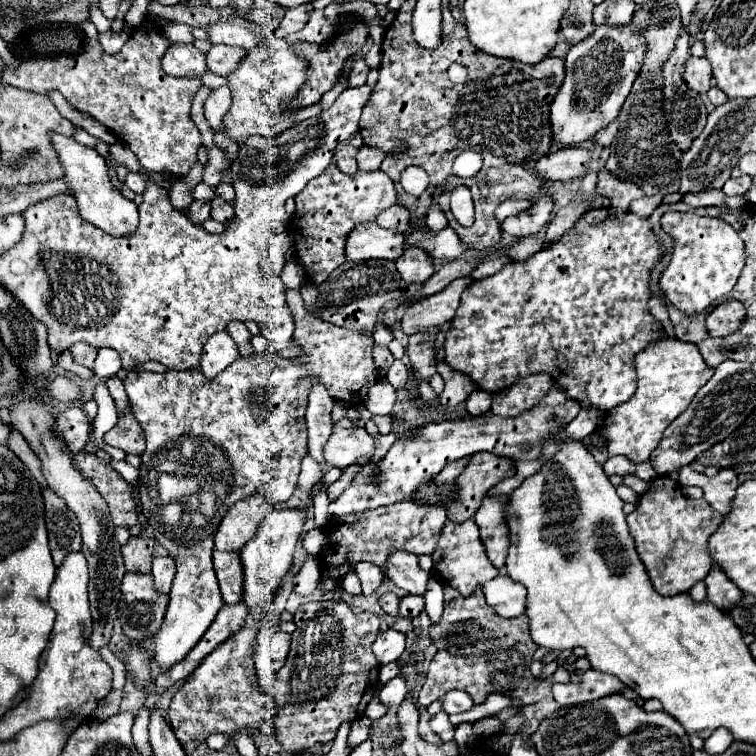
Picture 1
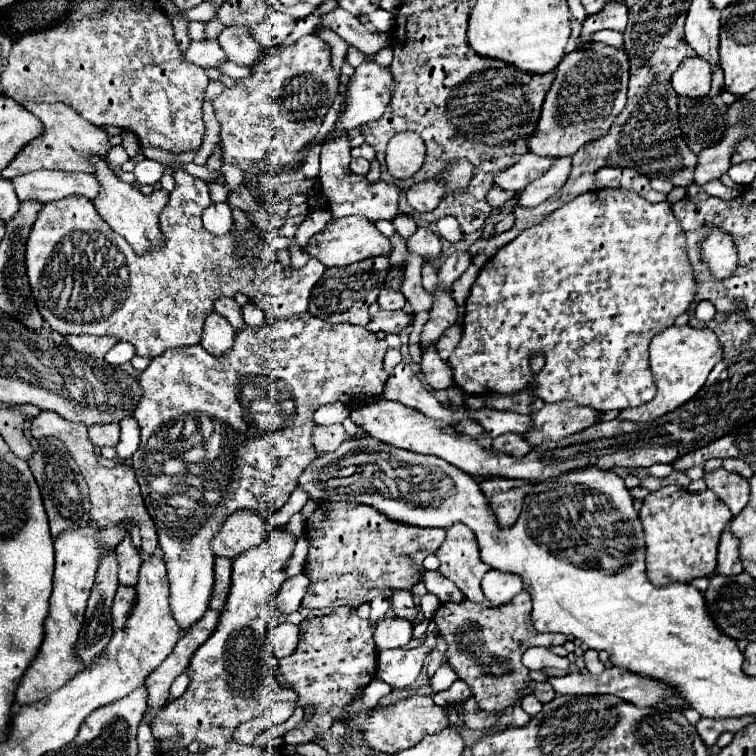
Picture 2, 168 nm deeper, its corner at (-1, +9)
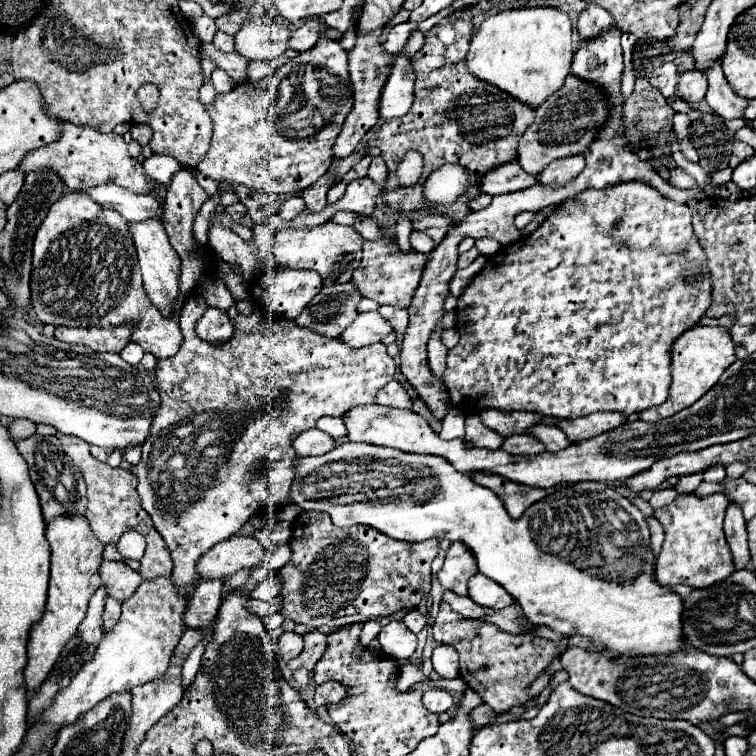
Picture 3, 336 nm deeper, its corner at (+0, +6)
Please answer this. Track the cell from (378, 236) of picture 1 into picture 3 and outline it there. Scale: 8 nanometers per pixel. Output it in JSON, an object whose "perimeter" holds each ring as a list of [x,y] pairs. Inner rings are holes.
{"perimeter":[[[325,223],[319,227],[301,227],[279,231],[273,239],[273,255],[279,267],[285,269],[313,269],[323,277],[325,285],[345,283],[355,271],[355,261],[361,259],[363,237],[351,225]]]}

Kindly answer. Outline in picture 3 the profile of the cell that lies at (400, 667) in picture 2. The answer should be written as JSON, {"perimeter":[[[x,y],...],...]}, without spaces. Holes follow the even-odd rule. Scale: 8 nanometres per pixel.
{"perimeter":[[[441,645],[433,651],[433,669],[443,677],[443,679],[455,679],[459,677],[459,659],[453,647]]]}

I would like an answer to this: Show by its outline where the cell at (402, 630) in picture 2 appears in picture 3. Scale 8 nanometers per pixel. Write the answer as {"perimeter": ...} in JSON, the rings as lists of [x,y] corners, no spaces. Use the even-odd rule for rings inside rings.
{"perimeter":[[[391,619],[379,633],[379,645],[381,649],[395,659],[409,659],[415,649],[417,649],[417,635],[411,633],[403,621],[395,621]]]}

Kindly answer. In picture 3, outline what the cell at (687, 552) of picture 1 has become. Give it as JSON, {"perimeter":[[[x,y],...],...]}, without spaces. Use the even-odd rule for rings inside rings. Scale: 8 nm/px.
{"perimeter":[[[693,493],[679,495],[671,505],[657,509],[655,517],[663,525],[665,541],[657,557],[655,579],[659,585],[671,587],[677,583],[689,585],[693,589],[707,589],[715,583],[725,581],[735,571],[731,549],[723,533],[723,517],[729,499],[723,493],[709,497],[697,497]]]}

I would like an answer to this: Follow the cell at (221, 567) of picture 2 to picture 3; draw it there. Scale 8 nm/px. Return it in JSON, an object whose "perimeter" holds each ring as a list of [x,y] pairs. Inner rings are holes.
{"perimeter":[[[199,581],[193,597],[183,613],[183,623],[189,629],[207,629],[219,611],[223,581]]]}

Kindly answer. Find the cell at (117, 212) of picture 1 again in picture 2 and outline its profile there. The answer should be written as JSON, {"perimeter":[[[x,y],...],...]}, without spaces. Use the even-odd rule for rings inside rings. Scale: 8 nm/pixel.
{"perimeter":[[[90,156],[90,164],[94,166],[94,176],[100,182],[100,192],[98,198],[94,198],[94,206],[102,220],[120,236],[126,238],[126,242],[136,250],[136,254],[142,254],[162,242],[162,232],[158,226],[158,214],[168,202],[168,192],[164,190],[154,190],[152,194],[142,194],[138,188],[132,184],[122,182],[108,166],[108,162],[102,156]]]}

